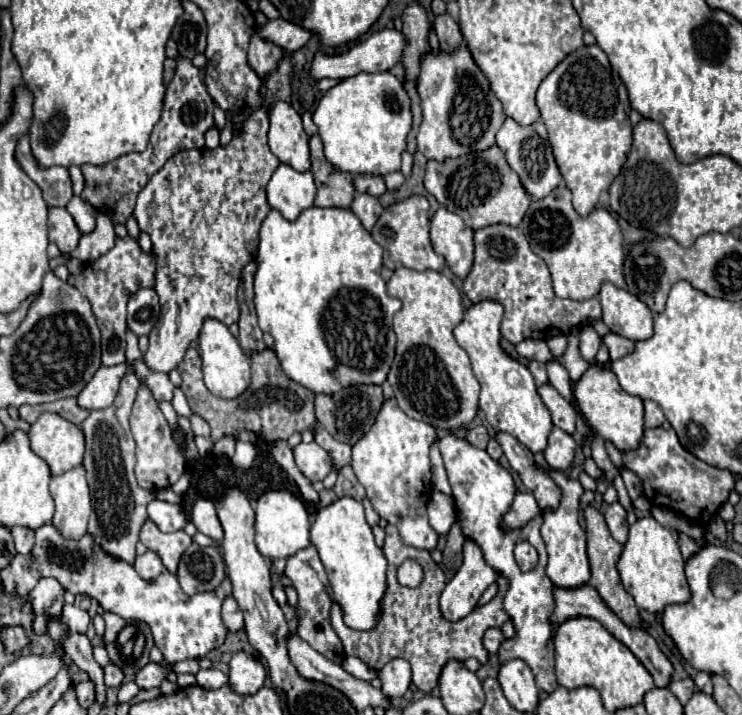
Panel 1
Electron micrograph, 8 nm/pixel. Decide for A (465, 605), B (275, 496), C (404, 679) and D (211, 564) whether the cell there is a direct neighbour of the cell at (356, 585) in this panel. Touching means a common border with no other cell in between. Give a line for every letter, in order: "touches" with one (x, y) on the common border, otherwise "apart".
A: apart
B: touches (309, 530)
C: apart
D: apart

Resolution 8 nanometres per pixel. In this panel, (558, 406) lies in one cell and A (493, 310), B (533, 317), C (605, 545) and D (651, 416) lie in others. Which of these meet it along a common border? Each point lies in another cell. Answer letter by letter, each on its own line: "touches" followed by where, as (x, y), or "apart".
A: touches (545, 406)
B: apart
C: apart
D: apart

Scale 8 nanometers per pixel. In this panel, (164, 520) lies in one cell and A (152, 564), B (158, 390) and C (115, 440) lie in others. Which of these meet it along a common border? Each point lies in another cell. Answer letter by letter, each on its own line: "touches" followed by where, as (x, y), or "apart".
A: apart
B: apart
C: touches (147, 507)

